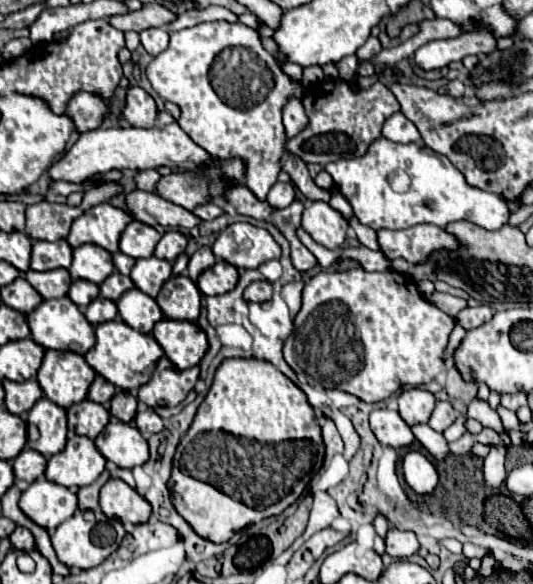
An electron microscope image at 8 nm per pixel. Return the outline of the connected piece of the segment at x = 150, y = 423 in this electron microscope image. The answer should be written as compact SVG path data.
M146 409L136 415L136 427L144 437L150 437L152 433L160 433L164 429L164 423L152 409Z

